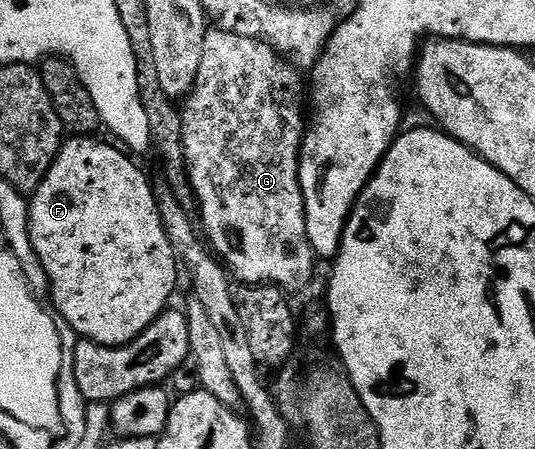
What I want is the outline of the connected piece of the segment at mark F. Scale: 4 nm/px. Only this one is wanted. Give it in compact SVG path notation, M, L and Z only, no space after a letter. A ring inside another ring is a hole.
M73 135L62 144L61 151L43 183L32 194L28 202L29 211L29 238L33 243L33 249L37 258L41 260L41 268L44 276L49 276L49 285L53 288L52 304L61 311L60 316L69 322L74 334L78 338L94 341L100 345L129 345L140 333L147 331L159 315L170 308L173 297L173 288L177 285L177 267L179 269L179 258L169 242L167 231L164 229L163 219L160 213L159 198L153 194L153 185L145 178L145 173L132 161L134 158L128 152L122 151L116 144L108 145L105 141L96 141L98 138L93 135Z

